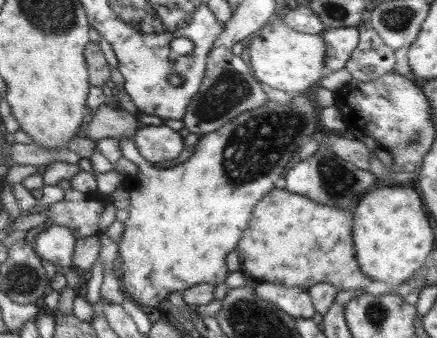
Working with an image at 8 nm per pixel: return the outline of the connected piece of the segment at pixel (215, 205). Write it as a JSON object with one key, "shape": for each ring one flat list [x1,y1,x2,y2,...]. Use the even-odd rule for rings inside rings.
{"shape":[[303,93,291,94,292,104,290,106,281,106,275,102,268,102,262,108,254,108,235,116,230,122,224,123,218,130,209,132,206,135,201,135,198,143,195,144,194,152,186,162,174,165,170,168,157,168,152,165,152,162,146,160,138,150,138,147,133,142,132,137,118,137,119,147,122,154,128,160,135,162,138,165,138,172,128,176,128,180,123,179,124,188,130,193,129,217,124,221,124,232,122,232,121,242,118,244,119,254,121,254,121,268,123,268,123,277,120,284,126,295,134,302,148,311,155,309,158,304,170,298,169,294,174,291,182,292,185,288,190,288,196,283,208,284,224,284,227,275,230,273,227,269,226,257,229,252,235,250,238,242,242,239,244,229,248,226,248,221,252,216,254,205,275,186,274,182,282,176,286,164,292,160,292,154,298,151,299,148,310,140,314,140,317,145,321,144,322,136,327,133,319,121,319,110,317,102,314,100,314,95,304,96]]}

